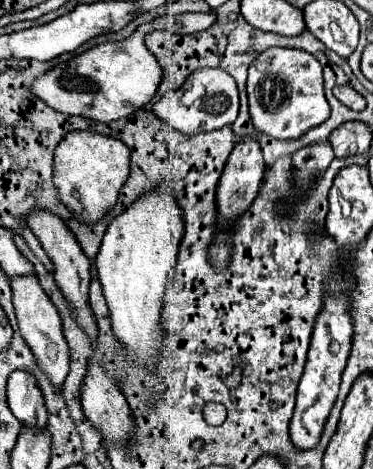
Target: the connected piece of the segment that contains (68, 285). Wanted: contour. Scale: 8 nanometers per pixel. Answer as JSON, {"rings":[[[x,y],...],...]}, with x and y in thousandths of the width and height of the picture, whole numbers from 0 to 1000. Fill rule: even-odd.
{"rings":[[[88,446],[72,463],[72,480],[83,484],[83,493],[94,497],[94,505],[110,514],[115,531],[131,539],[131,548],[142,552],[147,561],[147,599],[158,608],[158,616],[169,620],[169,629],[185,638],[185,646],[196,650],[201,659],[201,676],[206,676],[206,689],[223,697],[223,706],[244,719],[244,727],[260,723],[260,689],[255,689],[255,676],[249,676],[249,663],[239,659],[239,646],[233,646],[233,629],[239,629],[239,599],[244,599],[244,561],[239,552],[228,548],[228,539],[217,535],[201,501],[185,493],[185,484],[174,480],[174,471],[126,450],[126,446]]]}

